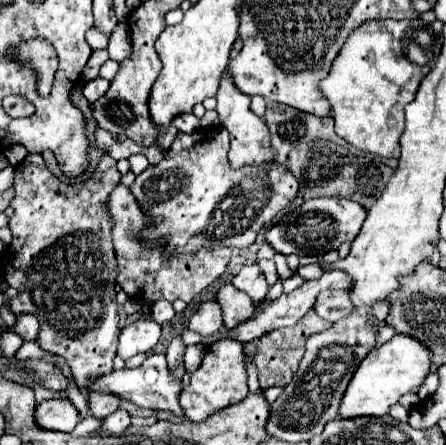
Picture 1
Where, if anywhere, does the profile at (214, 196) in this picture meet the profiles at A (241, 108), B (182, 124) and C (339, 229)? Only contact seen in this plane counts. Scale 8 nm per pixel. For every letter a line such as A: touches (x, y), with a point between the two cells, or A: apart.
A: touches (228, 152)
B: touches (189, 133)
C: touches (276, 218)

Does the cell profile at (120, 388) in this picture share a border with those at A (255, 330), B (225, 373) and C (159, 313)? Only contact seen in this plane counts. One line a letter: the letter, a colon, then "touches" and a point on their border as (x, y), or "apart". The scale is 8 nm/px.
A: apart
B: touches (181, 405)
C: apart

